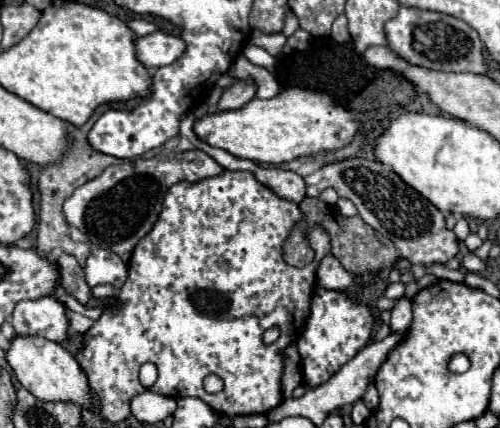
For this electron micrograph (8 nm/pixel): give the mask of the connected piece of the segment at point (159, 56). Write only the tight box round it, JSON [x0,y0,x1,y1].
[137,32,183,68]

